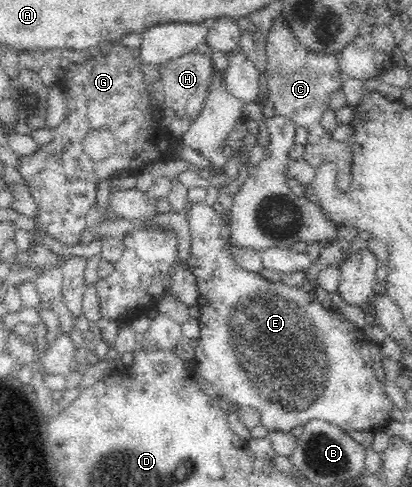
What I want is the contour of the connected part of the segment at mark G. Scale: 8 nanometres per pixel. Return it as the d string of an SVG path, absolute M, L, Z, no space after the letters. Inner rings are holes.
M115 42L107 55L95 56L86 59L83 63L70 62L65 76L59 82L66 92L66 116L64 121L56 128L52 128L52 138L47 143L42 143L28 156L19 156L20 164L17 168L20 176L27 182L30 194L37 203L38 215L35 218L40 232L46 232L48 236L56 238L58 242L74 246L84 241L83 232L86 227L86 214L90 207L98 202L98 186L100 180L113 177L122 171L128 171L133 175L140 173L146 164L162 160L184 159L194 166L198 166L201 172L211 168L211 162L195 150L185 146L182 138L177 139L184 148L179 157L176 156L172 142L174 138L166 132L158 122L158 111L150 105L149 89L144 85L144 76L141 68L141 56L138 48L130 48L125 44ZM94 130L109 131L117 142L114 154L106 160L94 162L88 154L84 153L84 138Z

